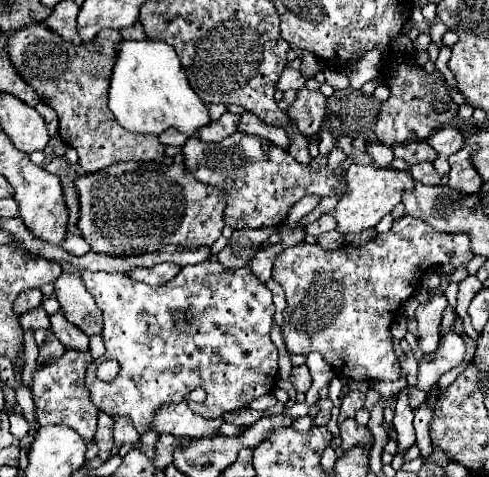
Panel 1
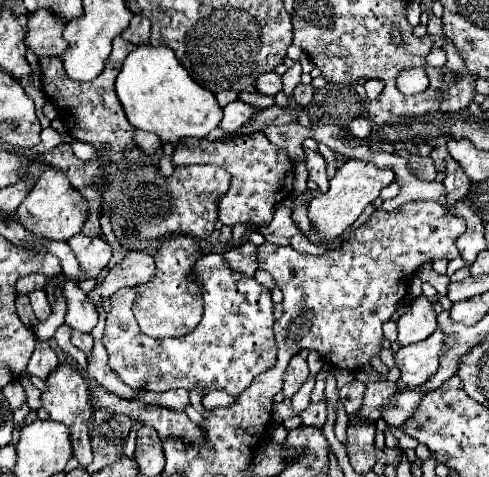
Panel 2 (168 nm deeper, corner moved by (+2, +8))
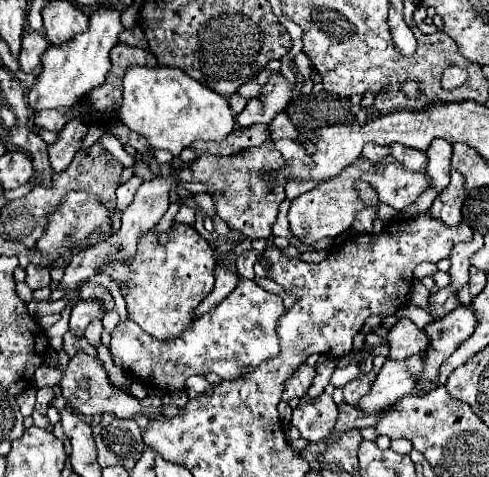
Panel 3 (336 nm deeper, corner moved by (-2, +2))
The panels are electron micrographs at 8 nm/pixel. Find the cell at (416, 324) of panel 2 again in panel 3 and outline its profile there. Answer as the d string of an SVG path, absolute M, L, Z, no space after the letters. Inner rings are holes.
M401 318L391 332L387 334L389 340L389 358L393 360L405 360L429 346L429 336L417 328L411 320Z

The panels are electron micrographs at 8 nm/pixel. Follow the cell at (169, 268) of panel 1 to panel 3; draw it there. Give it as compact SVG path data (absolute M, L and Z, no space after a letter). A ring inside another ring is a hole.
M87 298L87 300L79 300L71 312L71 320L69 320L69 330L75 336L83 336L85 328L89 322L93 322L95 318L103 318L105 310L103 310L103 300L99 298Z

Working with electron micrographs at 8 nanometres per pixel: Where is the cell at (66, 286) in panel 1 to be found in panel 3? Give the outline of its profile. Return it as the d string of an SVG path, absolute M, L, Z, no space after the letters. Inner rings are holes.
M93 320L87 328L85 328L85 338L95 346L99 340L101 340L101 330L103 330L103 324L101 324L101 320Z

